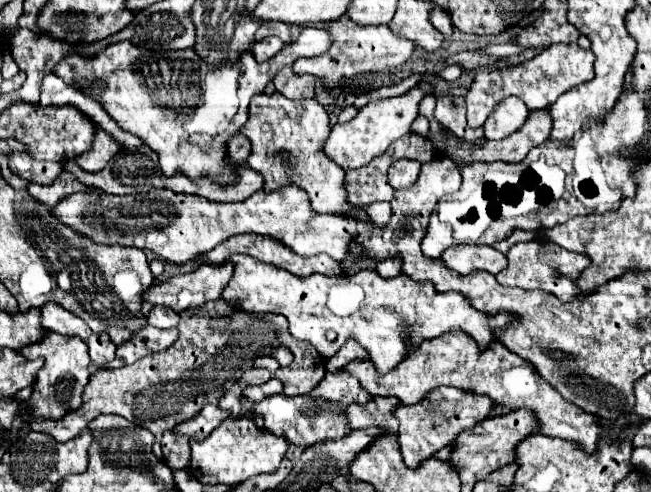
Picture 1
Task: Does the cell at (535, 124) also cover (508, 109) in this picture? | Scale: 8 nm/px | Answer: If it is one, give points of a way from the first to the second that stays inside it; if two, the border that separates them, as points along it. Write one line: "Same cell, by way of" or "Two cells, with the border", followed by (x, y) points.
Two cells, with the border (488, 141), (502, 140), (503, 138), (508, 138), (513, 132), (517, 132), (525, 123), (525, 120), (527, 120), (530, 111)

